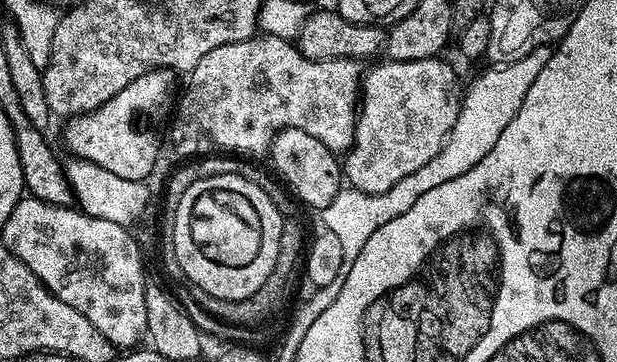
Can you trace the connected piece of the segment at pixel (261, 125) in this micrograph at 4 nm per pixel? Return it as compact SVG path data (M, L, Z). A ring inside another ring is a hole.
M262 32L257 36L248 40L240 40L232 44L220 44L220 48L212 48L212 52L208 52L208 56L204 56L204 60L200 60L200 64L196 64L196 68L189 71L187 80L184 82L184 89L181 91L180 97L176 102L176 109L172 114L172 121L168 126L168 138L174 141L174 146L180 153L186 154L182 156L198 156L203 153L202 150L206 146L206 138L210 142L215 142L215 147L221 148L226 152L233 152L238 156L258 156L254 154L265 155L270 148L270 142L278 131L284 128L300 128L304 132L308 132L308 136L316 136L316 140L320 140L320 144L324 144L329 150L335 152L345 152L350 149L350 145L354 143L354 121L358 118L358 108L360 102L360 83L364 73L364 66L361 61L353 58L333 58L332 60L312 60L306 58L298 51L297 45L293 41L285 38L277 38L271 34Z

